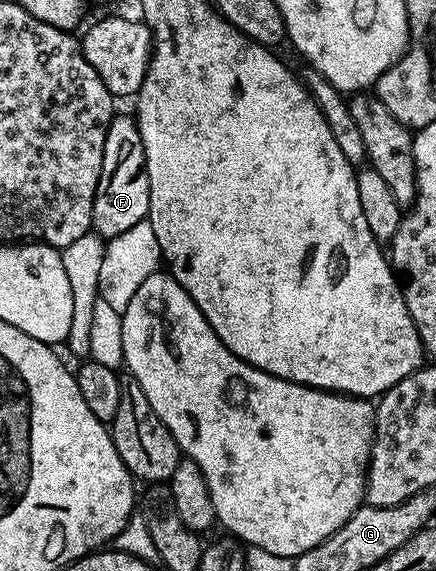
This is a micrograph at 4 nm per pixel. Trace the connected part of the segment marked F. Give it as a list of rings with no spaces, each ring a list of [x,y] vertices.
[[[112,115],[105,134],[105,154],[101,162],[101,174],[93,198],[91,227],[104,238],[125,234],[129,226],[148,219],[149,178],[145,162],[145,146],[141,142],[139,121],[134,115]]]

